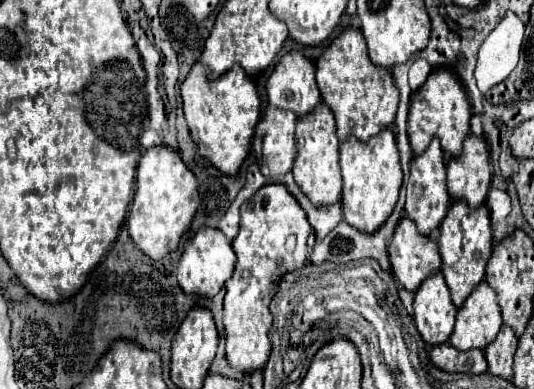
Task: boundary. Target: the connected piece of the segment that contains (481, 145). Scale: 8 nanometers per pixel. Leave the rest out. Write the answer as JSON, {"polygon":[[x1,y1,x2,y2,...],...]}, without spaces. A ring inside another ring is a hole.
{"polygon":[[469,134,463,154,447,164,447,192,455,200,467,202,471,208,483,206,491,184,489,150,483,138]]}

